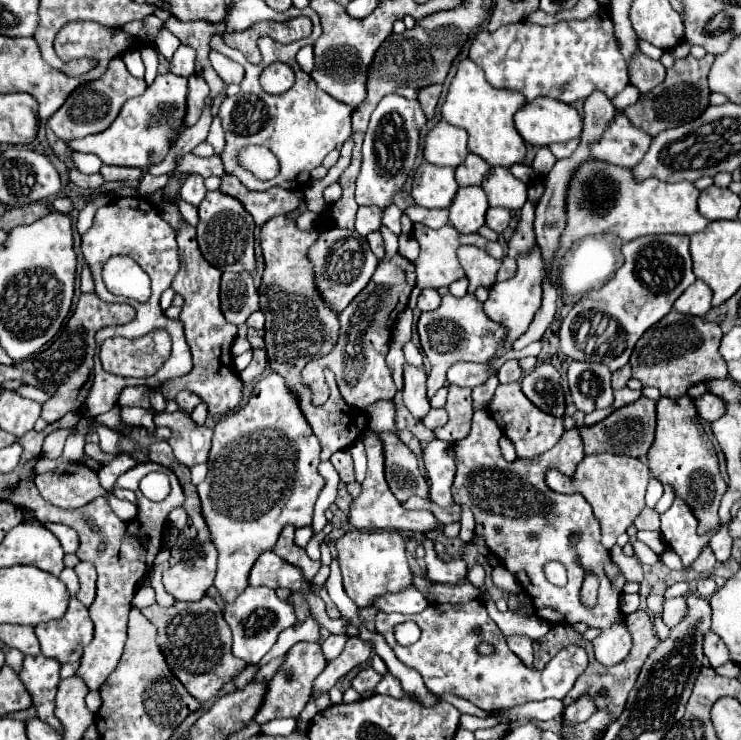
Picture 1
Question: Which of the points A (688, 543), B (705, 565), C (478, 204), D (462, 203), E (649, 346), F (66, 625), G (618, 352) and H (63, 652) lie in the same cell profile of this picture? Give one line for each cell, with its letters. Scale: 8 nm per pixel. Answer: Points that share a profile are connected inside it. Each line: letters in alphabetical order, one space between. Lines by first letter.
A
B
C D
E
F H
G

